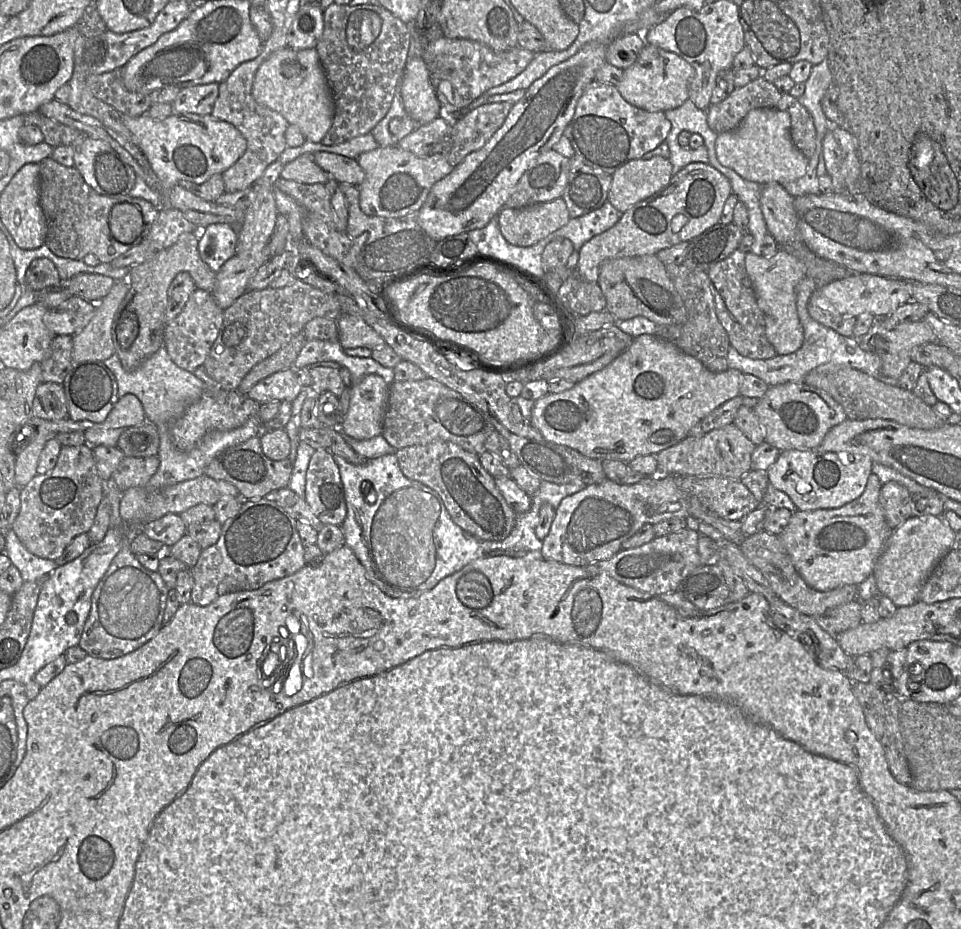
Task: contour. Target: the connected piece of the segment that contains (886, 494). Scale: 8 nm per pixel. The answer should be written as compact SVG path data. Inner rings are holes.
M895 481L882 485L879 501L891 530L895 530L912 516L910 496L910 492Z

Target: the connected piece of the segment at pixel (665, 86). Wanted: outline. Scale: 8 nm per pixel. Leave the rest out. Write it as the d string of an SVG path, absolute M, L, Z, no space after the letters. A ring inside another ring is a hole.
M646 43L636 61L623 70L621 81L616 85L620 95L631 105L647 111L666 111L677 108L689 98L689 85L695 69L679 55Z

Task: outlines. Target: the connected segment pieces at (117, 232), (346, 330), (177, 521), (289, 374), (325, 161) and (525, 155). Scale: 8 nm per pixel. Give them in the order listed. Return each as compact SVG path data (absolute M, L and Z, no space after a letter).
M118 203L110 212L109 225L113 236L118 241L131 243L144 229L142 212L133 204Z
M342 314L337 319L339 342L344 349L367 347L375 349L385 340L360 316Z
M169 513L139 528L149 539L163 543L166 548L175 545L185 534L187 526L179 514Z
M293 369L278 371L264 378L248 392L247 396L260 404L275 400L293 402L303 388Z
M326 151L314 153L313 159L318 166L339 183L359 186L365 179L365 172L356 159Z
M598 42L585 44L569 59L552 66L535 80L524 96L512 106L502 126L486 144L468 154L447 176L436 182L418 211L421 227L436 242L461 233L485 227L496 216L516 189L523 173L541 153L553 150L571 121L577 102L588 85L595 80L597 70L606 62L607 45Z

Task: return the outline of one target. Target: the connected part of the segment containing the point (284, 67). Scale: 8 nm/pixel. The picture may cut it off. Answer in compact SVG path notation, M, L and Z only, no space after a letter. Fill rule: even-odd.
M286 46L273 52L256 72L252 96L297 126L308 141L320 143L331 128L335 104L316 48L293 50Z

